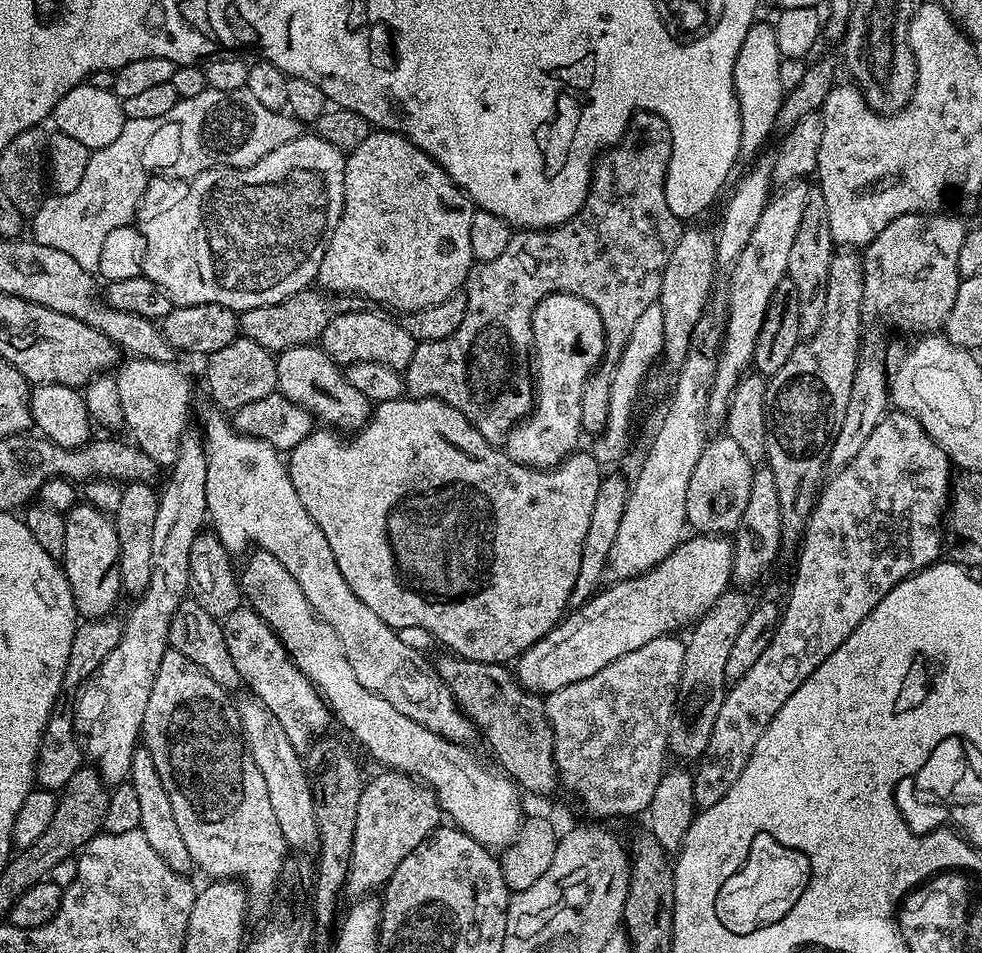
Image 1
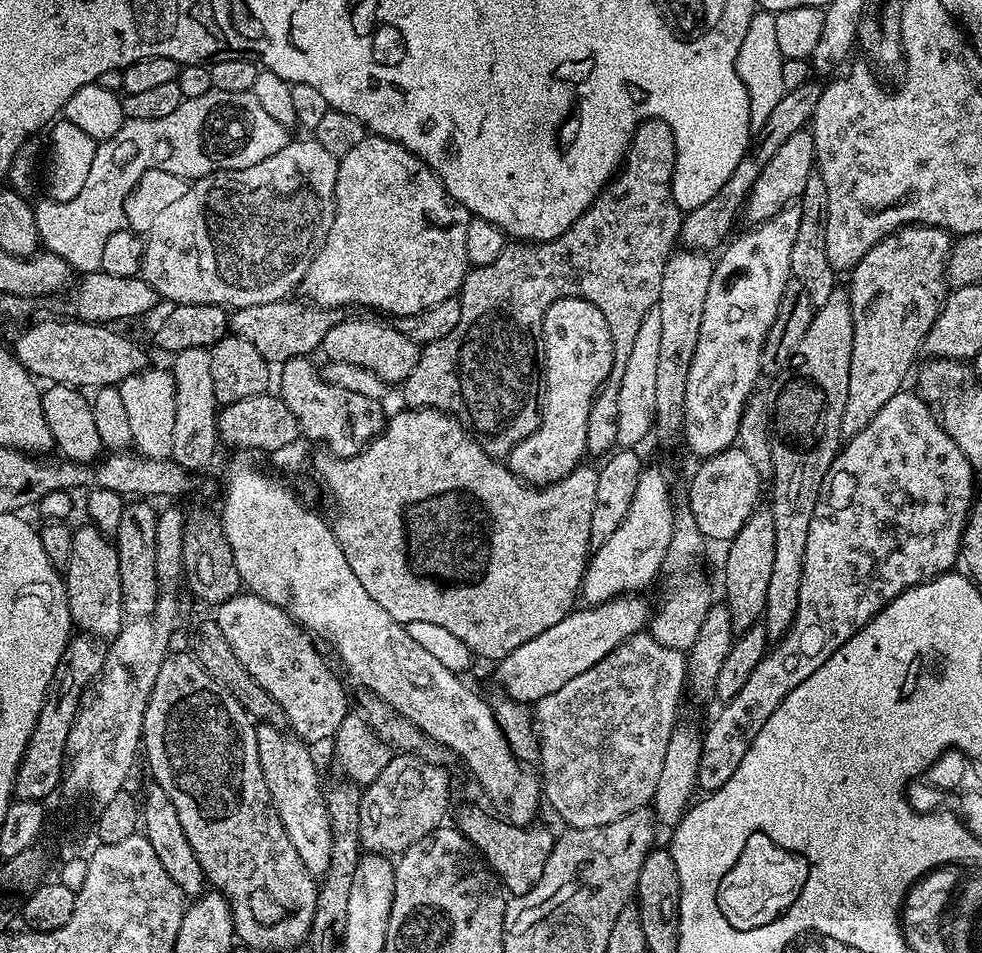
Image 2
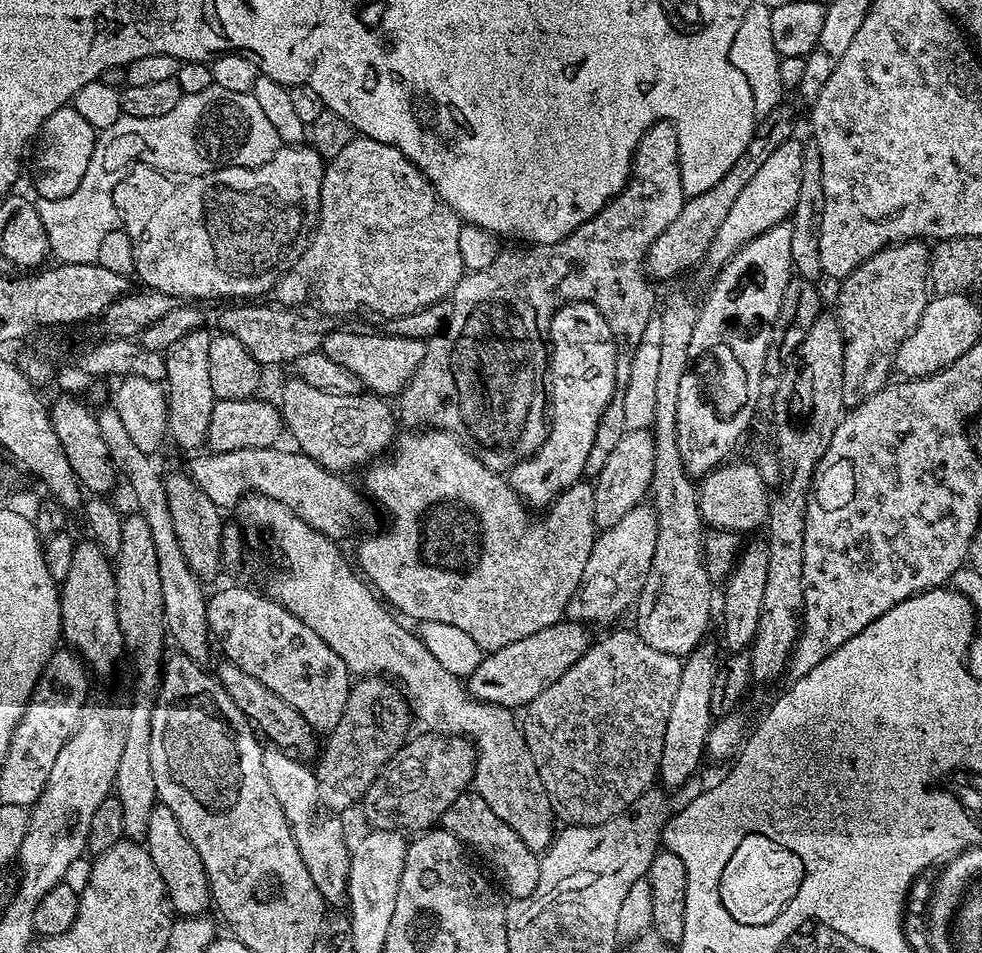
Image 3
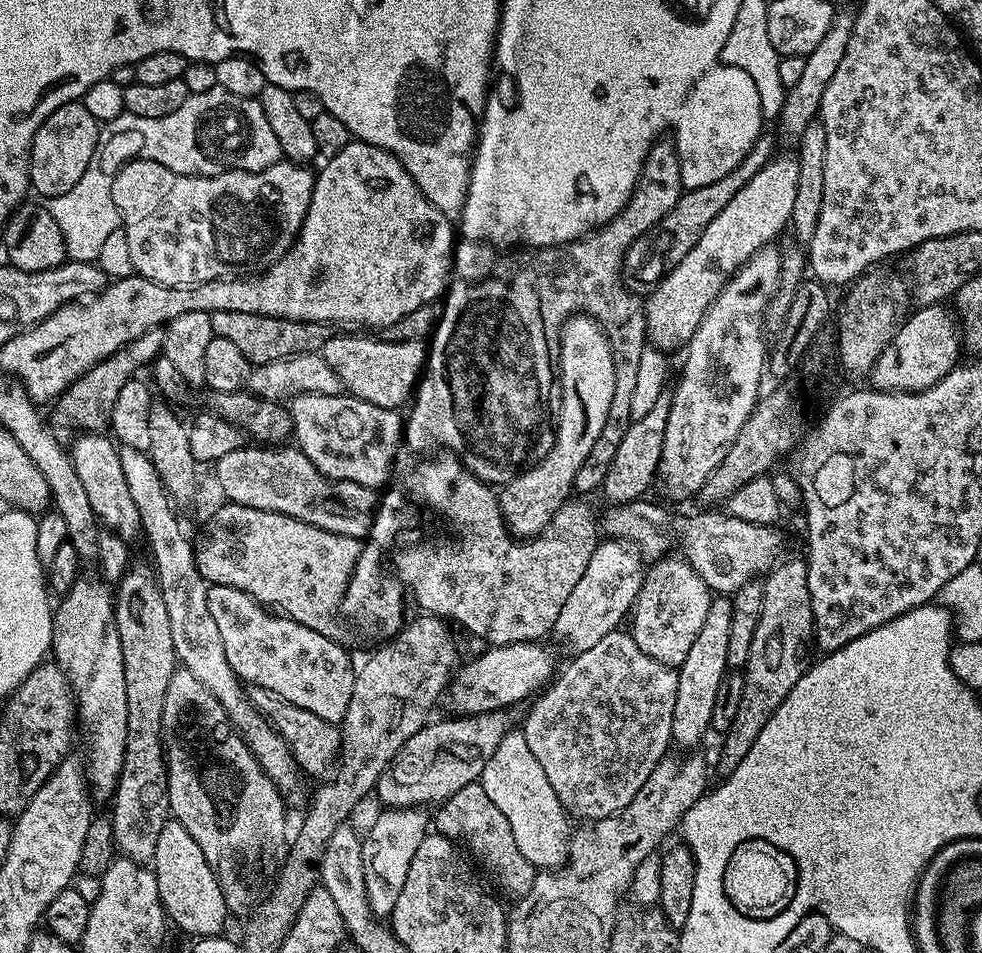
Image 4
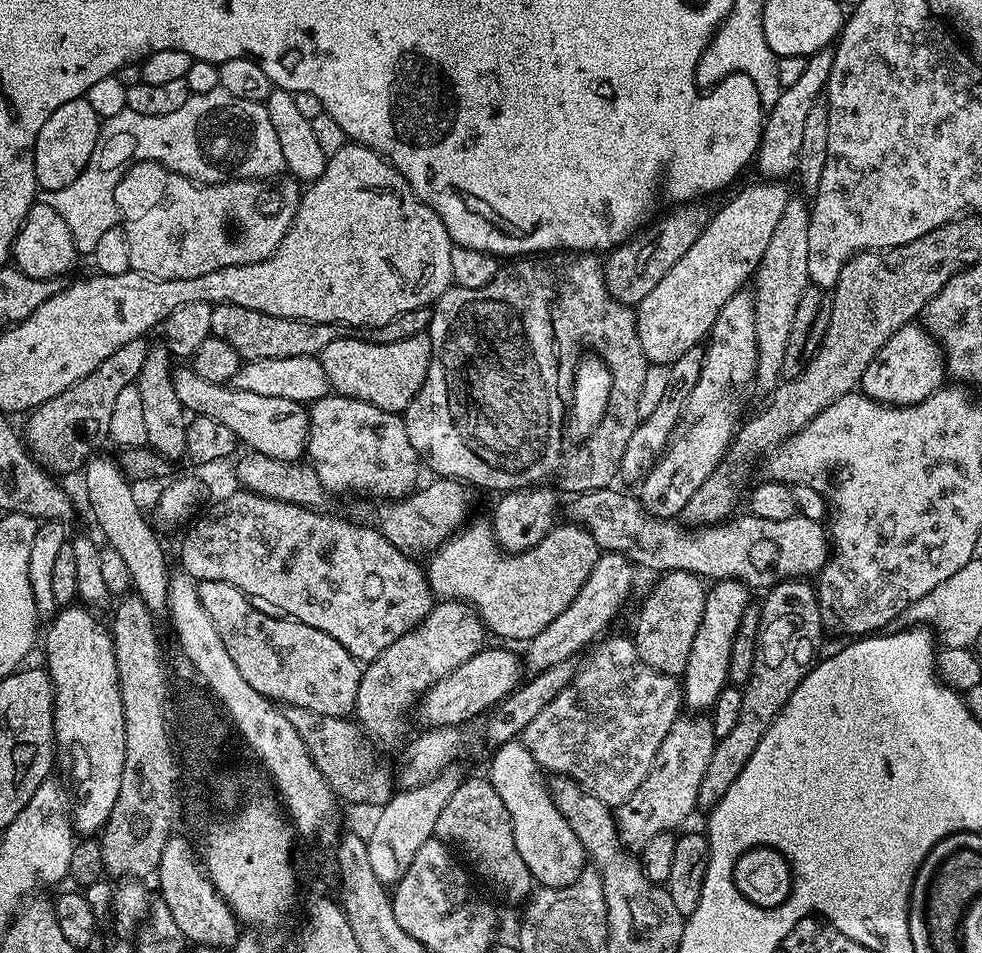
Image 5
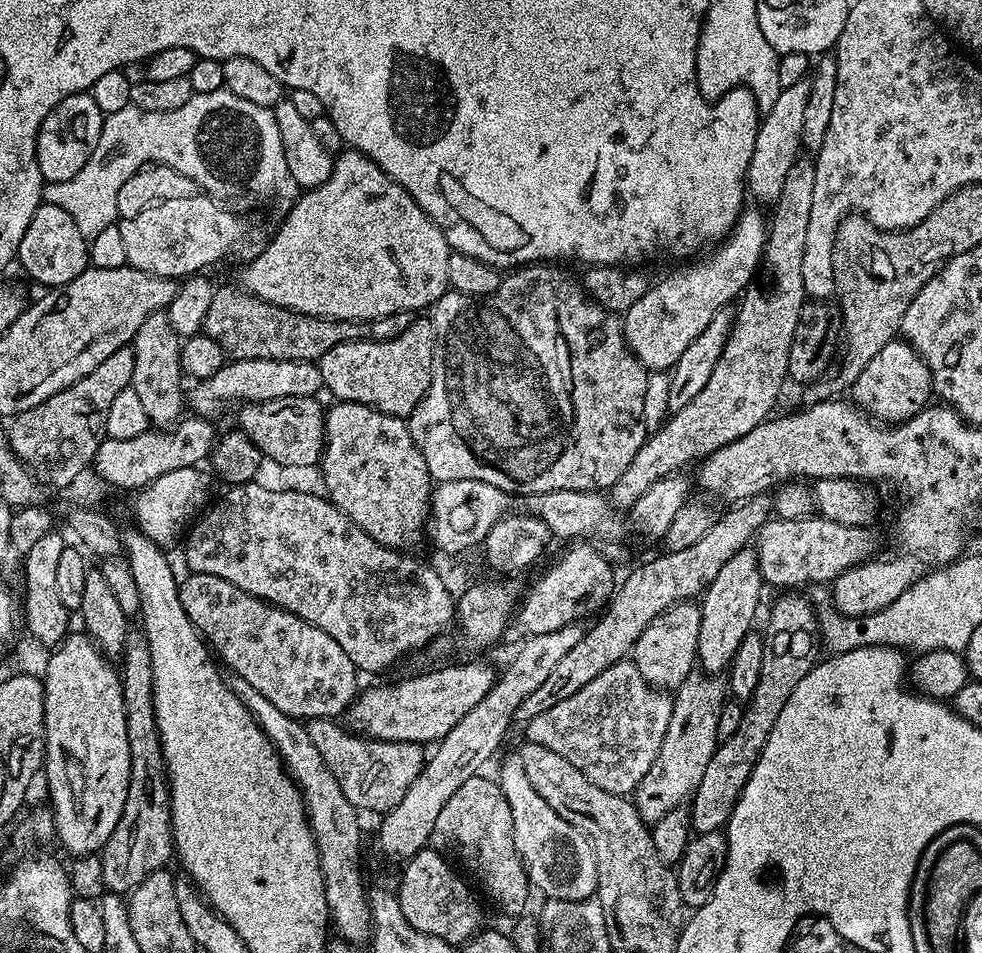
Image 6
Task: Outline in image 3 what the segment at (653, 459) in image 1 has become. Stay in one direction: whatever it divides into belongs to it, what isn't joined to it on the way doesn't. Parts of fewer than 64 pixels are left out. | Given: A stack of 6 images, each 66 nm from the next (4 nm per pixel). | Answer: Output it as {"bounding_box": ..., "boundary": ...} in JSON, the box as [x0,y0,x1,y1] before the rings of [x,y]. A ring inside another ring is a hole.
{"bounding_box":[567,502,658,626],"boundary":[[[642,502],[630,510],[622,522],[603,529],[596,537],[594,550],[590,550],[586,570],[582,570],[582,582],[578,582],[578,590],[574,590],[570,598],[567,619],[593,626],[608,624],[618,619],[627,608],[629,611],[642,594],[642,586],[646,586],[646,574],[650,574],[658,534],[656,510],[648,502]]]}

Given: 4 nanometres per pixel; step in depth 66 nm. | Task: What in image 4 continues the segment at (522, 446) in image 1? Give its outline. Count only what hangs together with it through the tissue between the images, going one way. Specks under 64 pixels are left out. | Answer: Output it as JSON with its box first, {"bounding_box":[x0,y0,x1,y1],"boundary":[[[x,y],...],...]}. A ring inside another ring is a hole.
{"bounding_box":[499,316,616,540],"boundary":[[[569,316],[560,329],[558,345],[558,396],[560,413],[554,416],[556,441],[552,449],[534,467],[527,468],[510,483],[499,489],[500,509],[504,525],[513,537],[531,540],[568,503],[576,488],[576,475],[592,458],[592,451],[600,442],[600,435],[608,421],[610,406],[614,402],[616,371],[612,347],[600,323],[591,316]]]}

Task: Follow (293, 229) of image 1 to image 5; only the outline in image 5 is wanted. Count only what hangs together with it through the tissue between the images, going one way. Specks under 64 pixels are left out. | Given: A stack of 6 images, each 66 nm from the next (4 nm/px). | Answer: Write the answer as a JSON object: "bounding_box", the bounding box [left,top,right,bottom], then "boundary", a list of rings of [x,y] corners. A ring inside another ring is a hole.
{"bounding_box":[123,175,302,280],"boundary":[[[173,175],[168,182],[168,192],[158,202],[158,206],[151,208],[142,218],[135,219],[123,225],[124,233],[126,234],[126,243],[130,246],[131,271],[153,276],[155,280],[177,280],[178,278],[198,278],[202,274],[210,274],[210,270],[222,270],[222,266],[253,264],[259,260],[265,260],[280,245],[282,238],[286,238],[286,230],[290,230],[292,219],[298,210],[298,202],[300,201],[300,193],[302,191],[301,185],[295,179],[284,179],[280,178],[273,182],[272,180],[237,180],[233,178],[225,180],[223,184],[206,184]]]}

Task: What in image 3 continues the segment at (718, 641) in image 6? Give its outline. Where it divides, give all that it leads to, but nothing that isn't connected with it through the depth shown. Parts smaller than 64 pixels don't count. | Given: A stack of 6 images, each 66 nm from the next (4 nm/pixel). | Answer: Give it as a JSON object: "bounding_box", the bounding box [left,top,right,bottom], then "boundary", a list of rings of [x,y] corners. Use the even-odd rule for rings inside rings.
{"bounding_box":[658,642,718,790],"boundary":[[[701,642],[688,656],[683,657],[682,678],[674,693],[674,706],[670,706],[670,718],[666,718],[666,738],[662,738],[662,758],[658,780],[665,789],[679,790],[697,775],[700,759],[705,759],[704,747],[708,732],[714,723],[710,714],[710,693],[714,687],[714,674],[718,667],[716,648],[709,642]]]}

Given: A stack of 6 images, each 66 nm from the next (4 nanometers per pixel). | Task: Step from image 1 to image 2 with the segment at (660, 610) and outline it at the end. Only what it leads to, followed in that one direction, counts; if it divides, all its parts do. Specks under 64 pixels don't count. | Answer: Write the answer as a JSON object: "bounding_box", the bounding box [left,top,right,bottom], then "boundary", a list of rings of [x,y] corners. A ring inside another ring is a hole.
{"bounding_box":[495,594,650,706],"boundary":[[[633,594],[607,600],[605,604],[581,607],[581,612],[573,610],[566,618],[562,618],[562,622],[550,626],[550,630],[542,630],[538,638],[530,638],[530,642],[522,642],[518,650],[506,654],[506,658],[495,665],[496,676],[500,679],[501,686],[504,687],[503,695],[509,700],[517,700],[520,704],[532,706],[537,700],[546,698],[546,694],[554,694],[554,690],[566,686],[570,678],[578,678],[578,674],[583,674],[586,670],[590,670],[590,666],[602,662],[602,658],[606,658],[606,654],[622,646],[622,642],[626,642],[631,636],[636,636],[647,629],[650,604],[647,604],[644,598],[643,595]]]}

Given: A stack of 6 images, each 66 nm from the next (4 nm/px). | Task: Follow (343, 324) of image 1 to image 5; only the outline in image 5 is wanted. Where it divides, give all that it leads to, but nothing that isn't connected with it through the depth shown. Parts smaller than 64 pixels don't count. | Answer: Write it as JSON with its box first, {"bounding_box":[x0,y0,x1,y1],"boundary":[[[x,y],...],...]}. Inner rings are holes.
{"bounding_box":[319,334,432,414],"boundary":[[[426,334],[389,344],[337,338],[320,352],[319,357],[322,370],[326,370],[328,387],[335,395],[370,402],[382,410],[400,414],[418,394],[426,378],[432,357],[432,340]]]}

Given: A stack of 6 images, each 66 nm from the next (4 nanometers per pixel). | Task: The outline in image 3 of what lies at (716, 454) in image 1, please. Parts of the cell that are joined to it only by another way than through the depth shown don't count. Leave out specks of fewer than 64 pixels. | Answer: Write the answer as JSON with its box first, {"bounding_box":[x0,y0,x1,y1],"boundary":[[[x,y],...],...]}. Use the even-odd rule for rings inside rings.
{"bounding_box":[698,462,770,532],"boundary":[[[725,462],[719,468],[703,477],[698,484],[698,503],[700,505],[700,516],[709,529],[722,532],[752,532],[755,528],[763,529],[768,519],[768,506],[770,503],[770,492],[763,484],[762,476],[756,469],[755,463],[732,464]]]}

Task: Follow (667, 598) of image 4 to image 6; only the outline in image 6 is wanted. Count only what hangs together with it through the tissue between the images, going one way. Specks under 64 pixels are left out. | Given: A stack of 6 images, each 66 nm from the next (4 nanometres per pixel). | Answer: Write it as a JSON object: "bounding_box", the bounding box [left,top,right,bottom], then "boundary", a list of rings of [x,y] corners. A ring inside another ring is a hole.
{"bounding_box":[630,602,700,690],"boundary":[[[696,602],[674,604],[661,616],[656,616],[632,647],[630,659],[638,666],[638,674],[648,685],[657,690],[675,690],[694,671],[697,663],[698,626],[700,625],[700,606]]]}

